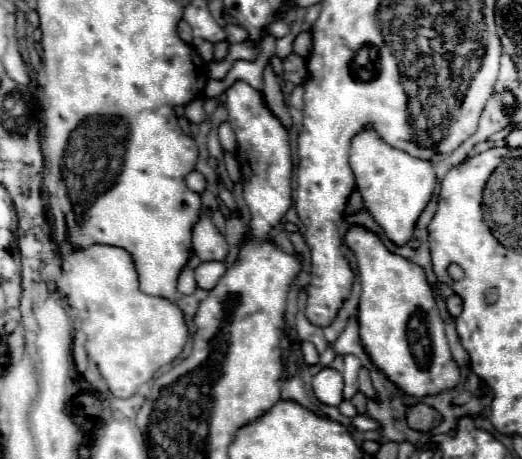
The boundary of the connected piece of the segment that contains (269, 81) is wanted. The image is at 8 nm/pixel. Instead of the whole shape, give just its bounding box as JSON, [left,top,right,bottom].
[263,62,291,128]

